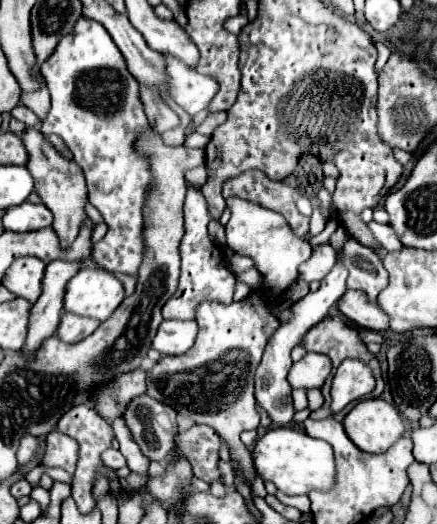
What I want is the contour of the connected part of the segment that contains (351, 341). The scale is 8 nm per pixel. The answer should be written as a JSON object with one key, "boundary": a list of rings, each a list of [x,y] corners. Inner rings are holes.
{"boundary":[[[340,318],[322,320],[314,328],[310,328],[302,342],[308,352],[320,352],[330,356],[334,370],[340,366],[344,358],[358,358],[360,362],[378,368],[374,356],[366,350],[358,332],[346,326],[346,322],[342,322]]]}

